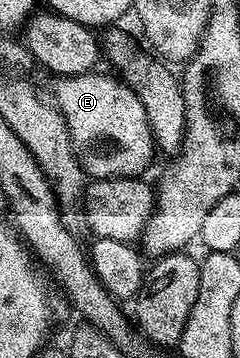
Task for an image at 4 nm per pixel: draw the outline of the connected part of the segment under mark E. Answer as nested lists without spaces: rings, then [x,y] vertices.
[[[98,72],[60,77],[53,82],[52,101],[66,120],[68,135],[72,139],[72,151],[83,173],[90,179],[145,174],[150,160],[156,157],[156,146],[144,103],[140,103],[125,81],[117,76],[105,77]]]

